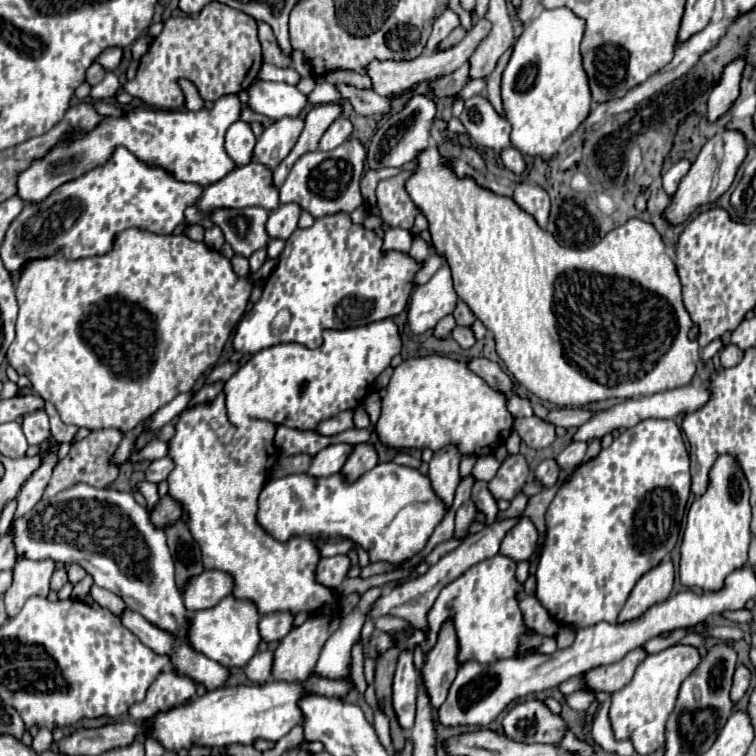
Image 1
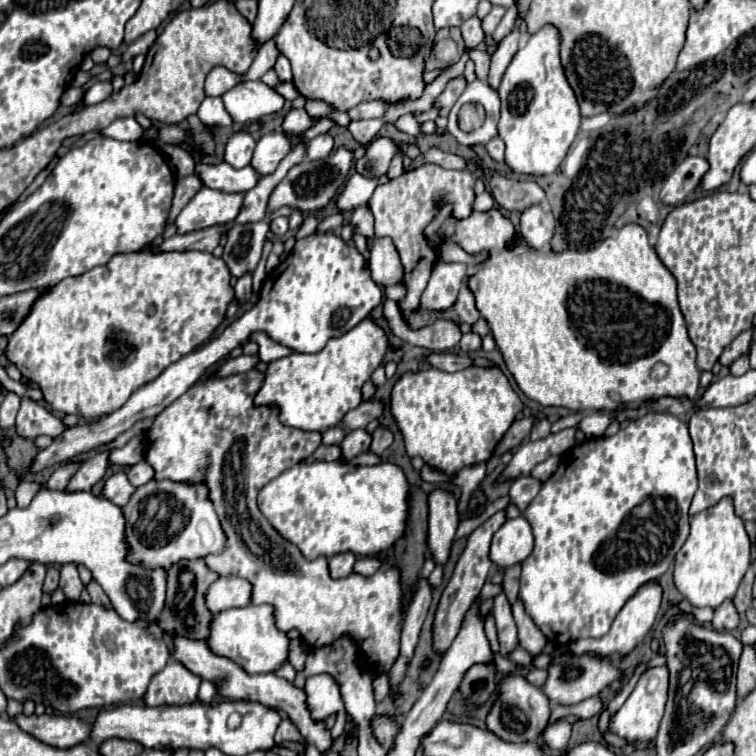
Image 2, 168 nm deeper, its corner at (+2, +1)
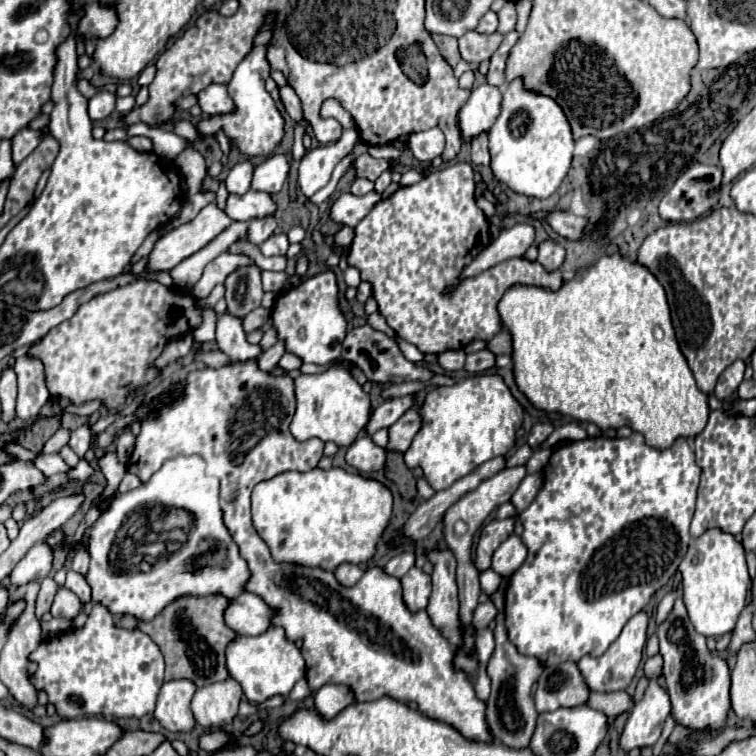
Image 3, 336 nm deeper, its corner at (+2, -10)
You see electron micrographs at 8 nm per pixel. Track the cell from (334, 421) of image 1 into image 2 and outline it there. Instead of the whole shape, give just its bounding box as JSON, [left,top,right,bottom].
[343,400,381,430]

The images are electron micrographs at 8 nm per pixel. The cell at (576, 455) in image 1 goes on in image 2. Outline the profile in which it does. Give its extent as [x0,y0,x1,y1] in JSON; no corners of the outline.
[531,456,559,482]

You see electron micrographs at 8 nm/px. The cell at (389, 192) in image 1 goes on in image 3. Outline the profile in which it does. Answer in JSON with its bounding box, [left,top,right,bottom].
[347,163,563,353]

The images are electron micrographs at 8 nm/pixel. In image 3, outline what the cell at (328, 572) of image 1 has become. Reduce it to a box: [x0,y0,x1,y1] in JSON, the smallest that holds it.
[335,563,363,587]

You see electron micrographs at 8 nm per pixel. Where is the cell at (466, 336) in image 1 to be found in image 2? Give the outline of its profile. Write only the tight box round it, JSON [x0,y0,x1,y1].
[459,332,481,352]

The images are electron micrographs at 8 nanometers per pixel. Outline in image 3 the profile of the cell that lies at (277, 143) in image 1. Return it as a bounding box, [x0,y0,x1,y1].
[251,155,289,193]

